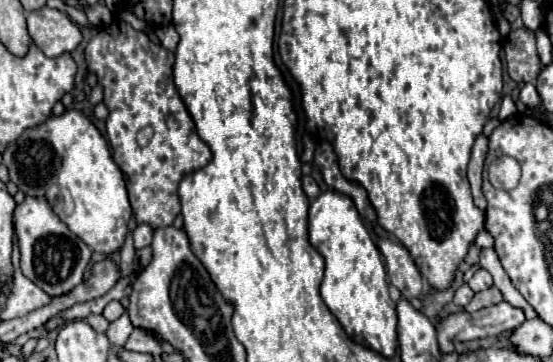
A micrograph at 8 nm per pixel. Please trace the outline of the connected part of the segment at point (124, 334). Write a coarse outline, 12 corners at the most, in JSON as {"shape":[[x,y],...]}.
{"shape":[[123,314],[109,324],[107,338],[115,346],[127,342],[133,324]]}

